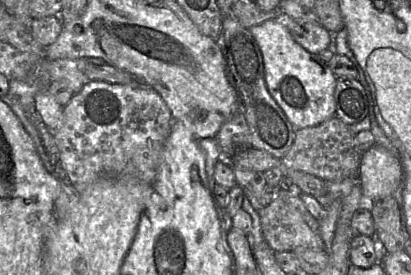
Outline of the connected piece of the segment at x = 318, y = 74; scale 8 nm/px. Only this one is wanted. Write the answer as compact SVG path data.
M278 20L249 28L261 51L267 89L295 129L316 126L336 116L334 91L337 77L326 62L300 46Z

